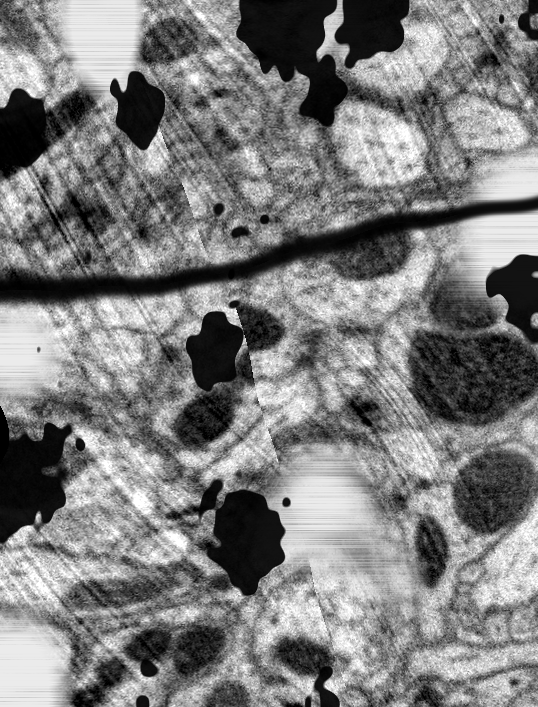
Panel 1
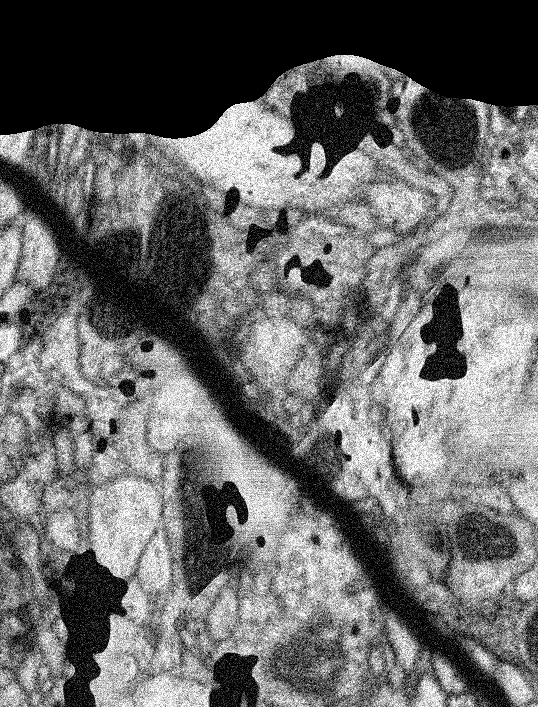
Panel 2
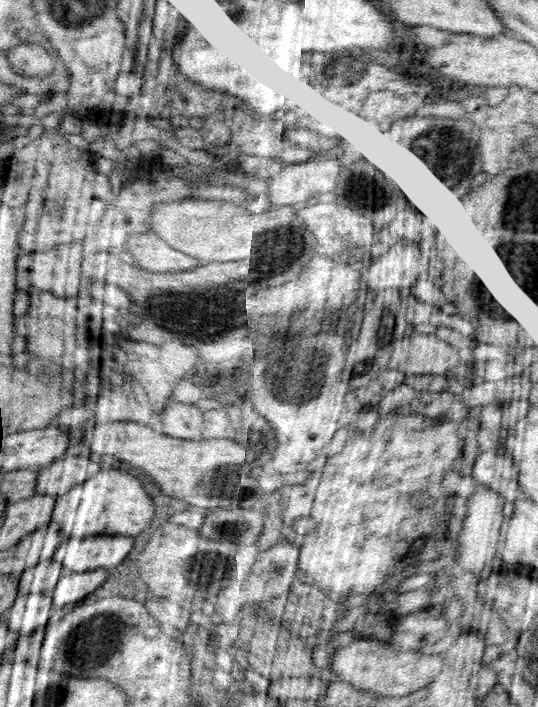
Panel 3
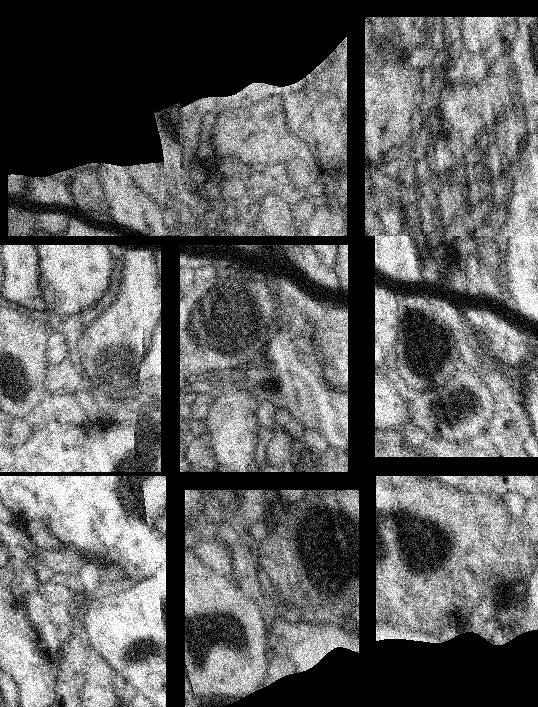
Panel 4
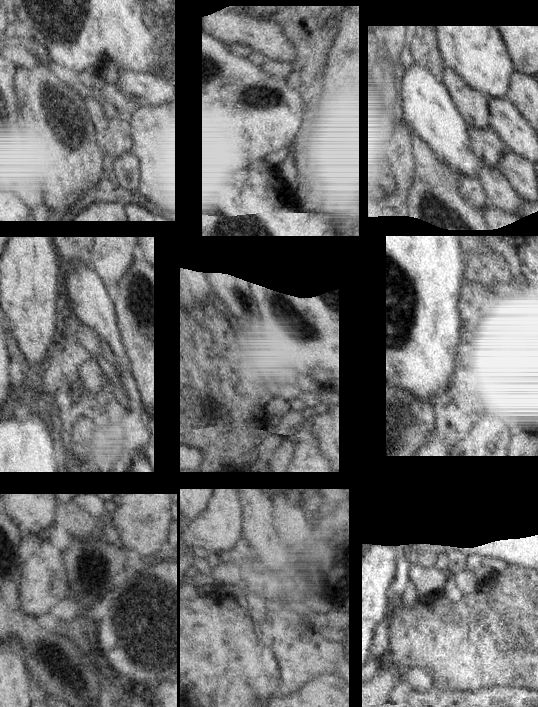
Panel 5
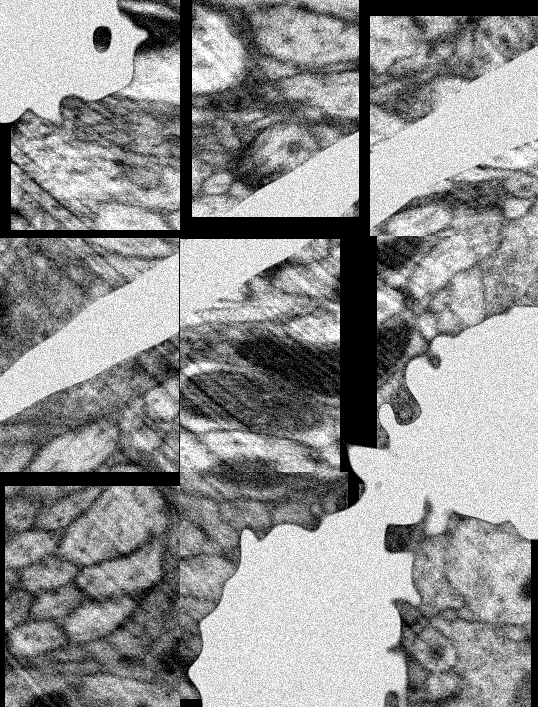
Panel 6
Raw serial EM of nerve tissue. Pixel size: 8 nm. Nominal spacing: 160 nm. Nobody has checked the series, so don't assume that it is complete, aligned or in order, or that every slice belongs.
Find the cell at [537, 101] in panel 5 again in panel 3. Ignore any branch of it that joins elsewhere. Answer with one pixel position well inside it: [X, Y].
[41, 545]

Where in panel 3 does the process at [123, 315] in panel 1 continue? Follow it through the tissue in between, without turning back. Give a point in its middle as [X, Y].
[209, 232]

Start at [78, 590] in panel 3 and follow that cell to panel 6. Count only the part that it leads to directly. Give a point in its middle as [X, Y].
[92, 620]

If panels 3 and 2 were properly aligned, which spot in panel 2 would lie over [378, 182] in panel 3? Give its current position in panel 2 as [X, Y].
[126, 346]

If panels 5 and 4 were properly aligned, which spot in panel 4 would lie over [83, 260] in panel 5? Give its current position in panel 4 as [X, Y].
[504, 422]

